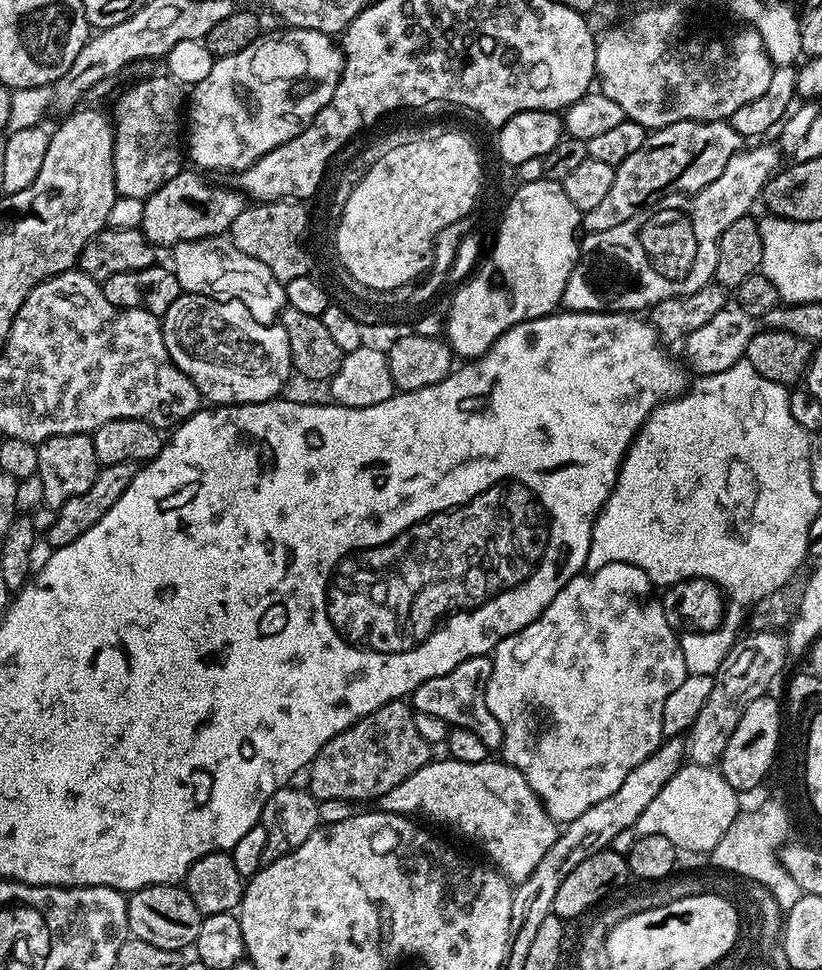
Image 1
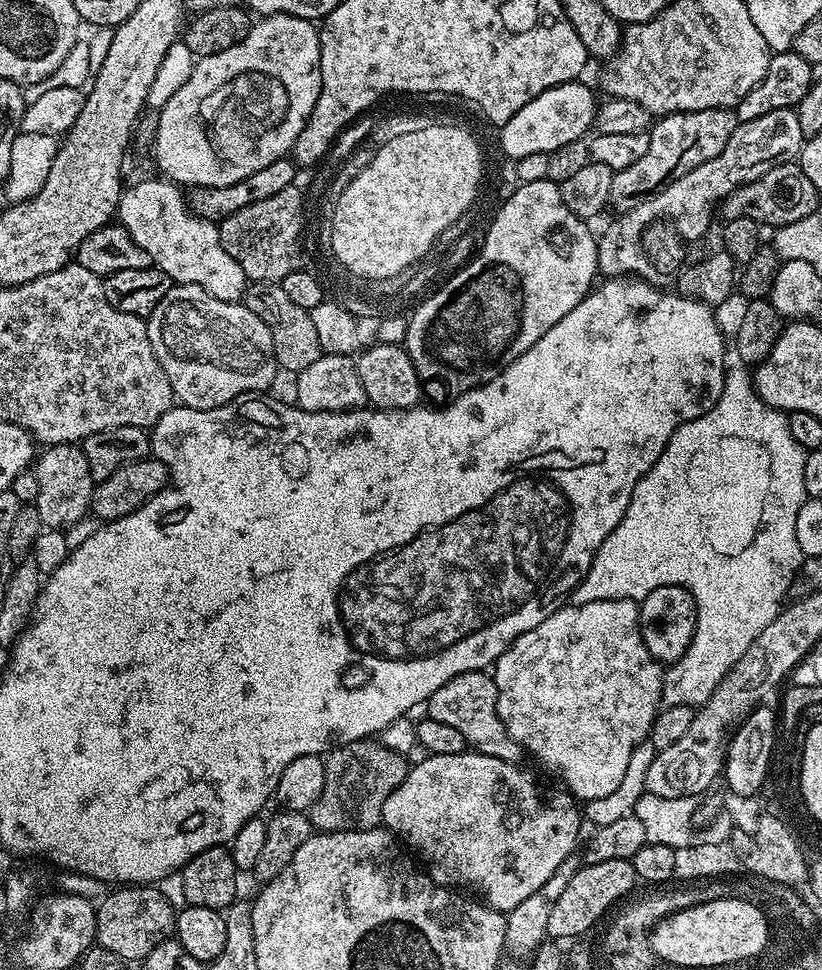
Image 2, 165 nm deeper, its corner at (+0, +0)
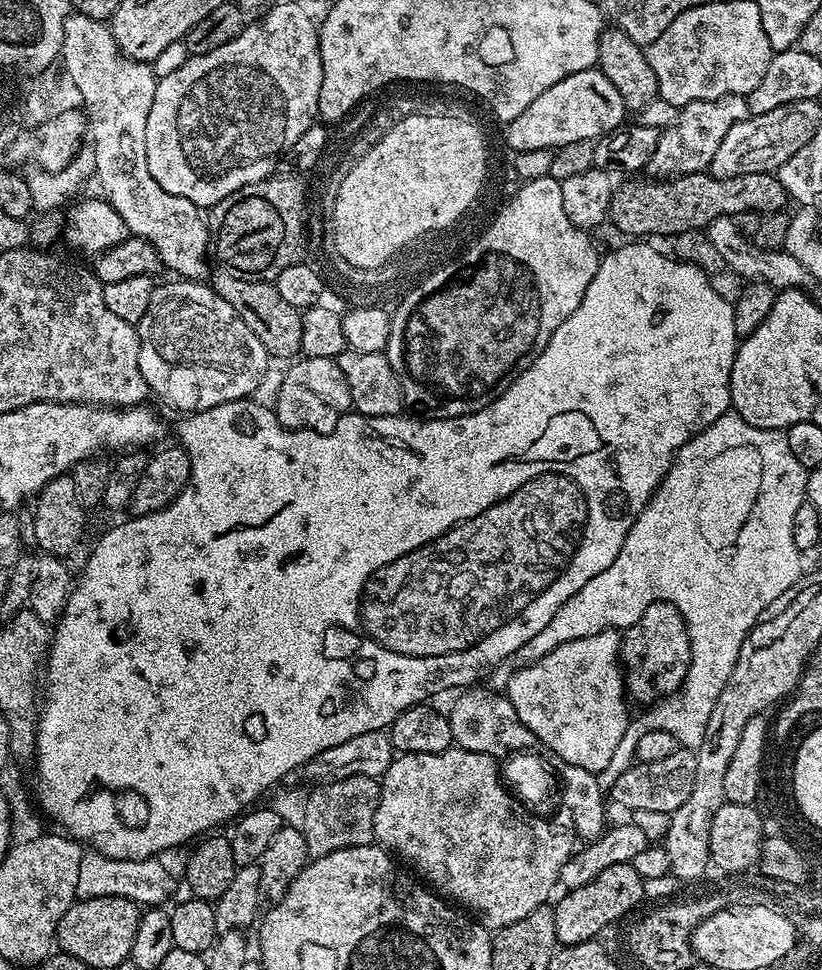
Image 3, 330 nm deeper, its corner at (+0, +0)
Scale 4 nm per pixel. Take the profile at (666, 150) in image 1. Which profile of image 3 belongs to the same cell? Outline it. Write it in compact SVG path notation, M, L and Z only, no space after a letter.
M742 96L690 102L680 109L680 117L661 131L654 158L650 158L646 169L647 175L652 178L671 178L705 171L711 165L718 146L722 146L722 138L730 134L730 126L742 122L749 115L747 99Z

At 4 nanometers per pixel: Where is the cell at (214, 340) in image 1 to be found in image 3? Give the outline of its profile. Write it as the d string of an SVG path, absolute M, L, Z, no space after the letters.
M183 278L173 281L173 284L161 283L156 287L150 298L150 306L146 306L146 314L138 325L138 366L142 370L142 378L146 378L149 393L165 400L170 407L177 408L180 414L210 410L214 406L222 406L222 402L251 397L269 359L254 330L250 330L250 326L238 318L234 306L230 306L230 302L222 299L207 283Z

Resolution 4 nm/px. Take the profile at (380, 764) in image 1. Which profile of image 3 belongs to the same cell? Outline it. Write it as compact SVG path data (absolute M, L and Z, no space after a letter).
M351 776L329 784L317 784L306 798L306 818L300 831L306 838L309 857L325 856L350 846L366 846L376 839L374 814L380 801L380 780L374 776Z

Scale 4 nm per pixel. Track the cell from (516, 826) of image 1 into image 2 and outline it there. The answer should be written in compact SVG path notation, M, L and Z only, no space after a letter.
M475 750L445 756L425 755L423 759L421 764L413 763L409 767L406 778L392 791L390 798L386 798L386 802L382 806L382 824L393 836L403 841L409 849L412 847L424 859L423 867L426 869L426 874L435 884L441 886L473 884L474 887L480 888L481 894L479 893L479 895L482 897L483 903L487 904L489 908L497 908L499 912L507 914L510 910L514 910L514 906L526 902L526 898L530 898L530 894L534 894L542 886L546 886L550 874L554 874L554 870L558 870L558 866L562 866L562 862L566 862L573 855L572 851L575 850L576 843L580 840L580 820L582 824L582 808L575 796L560 790L553 800L543 800L539 790L536 789L535 782L522 769L515 768L517 766L515 763L490 758Z

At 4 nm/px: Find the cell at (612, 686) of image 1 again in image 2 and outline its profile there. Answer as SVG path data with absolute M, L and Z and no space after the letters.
M595 600L585 604L572 604L563 608L557 607L545 620L538 622L534 630L526 630L496 659L494 665L494 679L496 682L496 697L498 698L498 718L506 726L510 738L524 751L529 752L536 760L541 760L552 772L560 775L560 780L565 789L575 796L577 801L587 802L594 798L606 798L606 794L618 790L622 777L626 774L626 765L630 762L630 754L639 744L649 739L652 723L656 714L662 707L660 695L664 685L664 672L661 661L656 660L646 650L646 642L642 642L640 633L640 606L635 600Z

